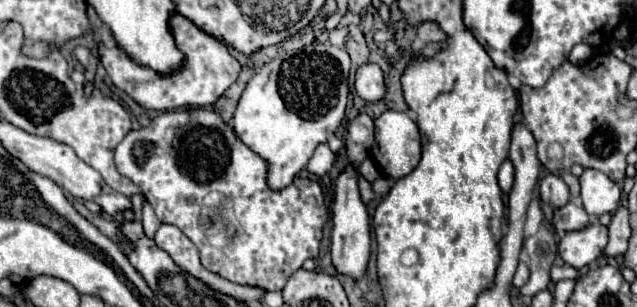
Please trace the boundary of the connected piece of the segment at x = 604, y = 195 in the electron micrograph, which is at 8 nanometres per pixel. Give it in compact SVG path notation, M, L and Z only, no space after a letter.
M584 170L580 176L580 198L590 218L598 218L606 212L614 214L620 208L620 188L598 170Z

